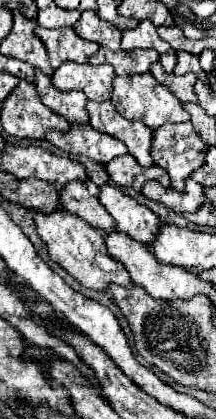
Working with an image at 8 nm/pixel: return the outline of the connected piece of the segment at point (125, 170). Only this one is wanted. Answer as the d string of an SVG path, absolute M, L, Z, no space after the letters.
M123 154L123 156L113 158L111 162L107 162L105 170L117 186L135 188L137 192L141 190L143 182L147 182L147 180L159 180L163 186L169 186L167 172L161 166L155 164L151 168L143 168L135 162L135 158L131 154Z

